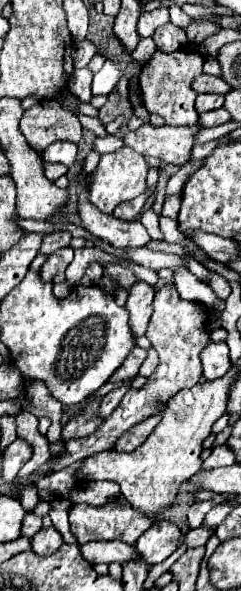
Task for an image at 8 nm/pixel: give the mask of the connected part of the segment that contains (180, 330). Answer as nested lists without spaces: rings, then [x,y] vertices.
[[[164,286],[160,290],[156,290],[154,296],[154,314],[150,318],[146,336],[152,342],[152,348],[160,354],[160,364],[158,368],[152,372],[152,376],[148,378],[148,382],[140,388],[134,390],[130,388],[126,392],[126,396],[122,398],[122,402],[118,404],[118,408],[100,424],[100,428],[94,434],[88,434],[84,438],[72,438],[64,442],[64,454],[50,458],[48,462],[44,462],[34,474],[28,476],[28,482],[34,484],[38,476],[46,476],[58,470],[64,470],[66,466],[72,466],[78,460],[84,460],[88,456],[94,456],[98,452],[104,450],[112,450],[114,442],[130,428],[134,426],[134,422],[142,422],[144,418],[152,416],[154,412],[162,412],[166,402],[180,390],[184,388],[192,388],[200,382],[202,378],[202,362],[200,362],[200,352],[206,348],[206,344],[210,342],[210,336],[204,332],[204,322],[208,322],[210,310],[206,310],[206,306],[202,306],[200,302],[188,302],[182,300],[176,292],[174,286]]]

